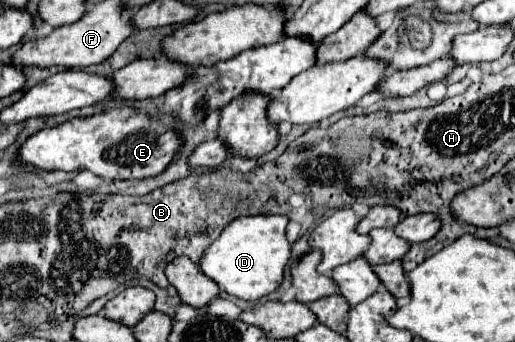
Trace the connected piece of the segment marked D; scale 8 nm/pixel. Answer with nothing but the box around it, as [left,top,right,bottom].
[200,216,290,300]

